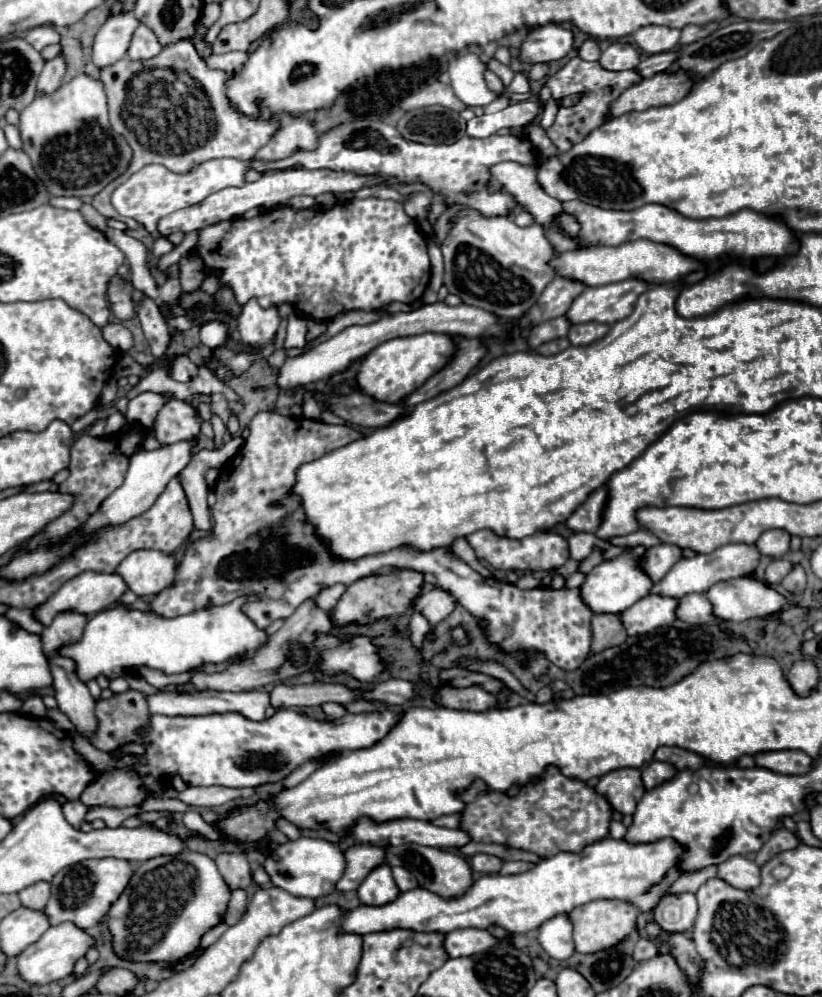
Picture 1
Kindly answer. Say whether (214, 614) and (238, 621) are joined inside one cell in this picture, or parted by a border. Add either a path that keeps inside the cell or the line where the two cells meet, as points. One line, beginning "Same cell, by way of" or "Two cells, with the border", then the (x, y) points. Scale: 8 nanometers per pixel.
Same cell, by way of (226, 616)

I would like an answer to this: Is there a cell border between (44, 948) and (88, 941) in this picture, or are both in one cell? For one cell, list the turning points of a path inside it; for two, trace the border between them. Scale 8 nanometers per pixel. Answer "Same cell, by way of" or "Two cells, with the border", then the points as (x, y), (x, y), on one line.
Same cell, by way of (66, 950)

